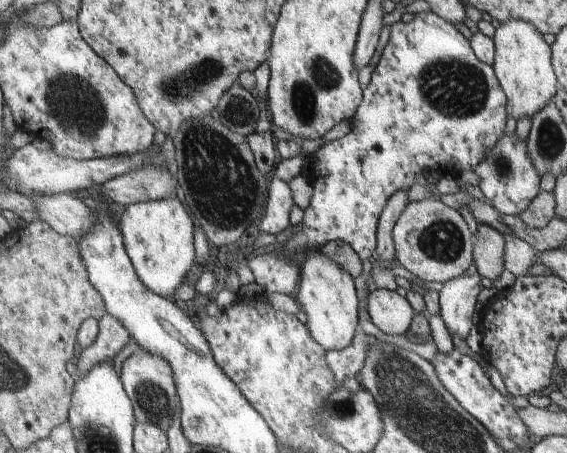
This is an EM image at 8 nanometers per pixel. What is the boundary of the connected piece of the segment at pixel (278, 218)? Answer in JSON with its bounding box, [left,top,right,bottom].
[258,178,294,233]

